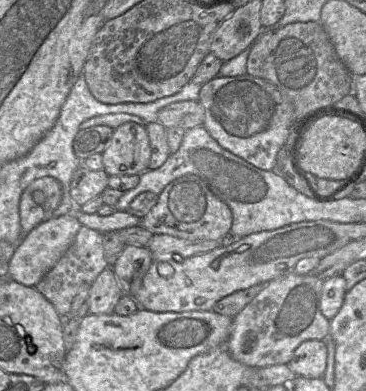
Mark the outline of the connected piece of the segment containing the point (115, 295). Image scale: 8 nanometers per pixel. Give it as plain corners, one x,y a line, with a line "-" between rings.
111,267
104,269
90,286
89,313
111,314
123,295

